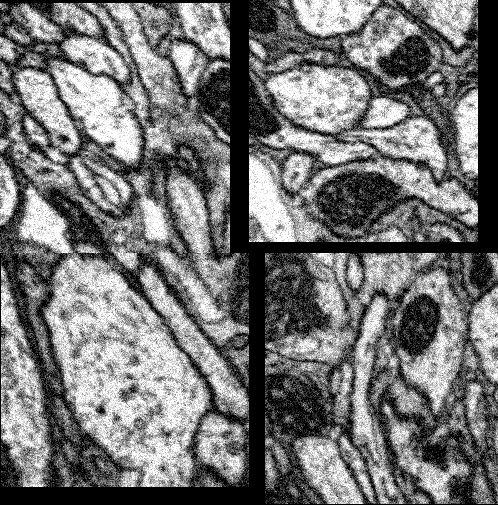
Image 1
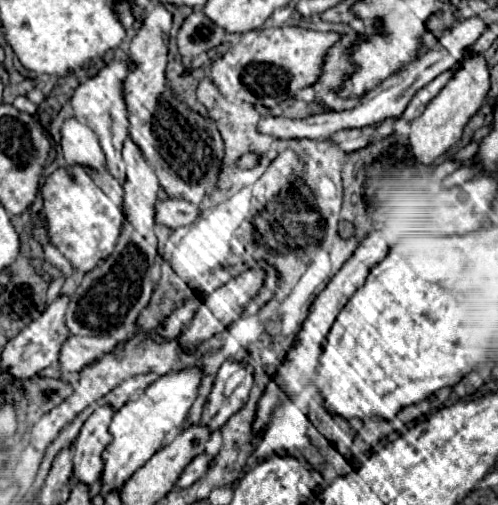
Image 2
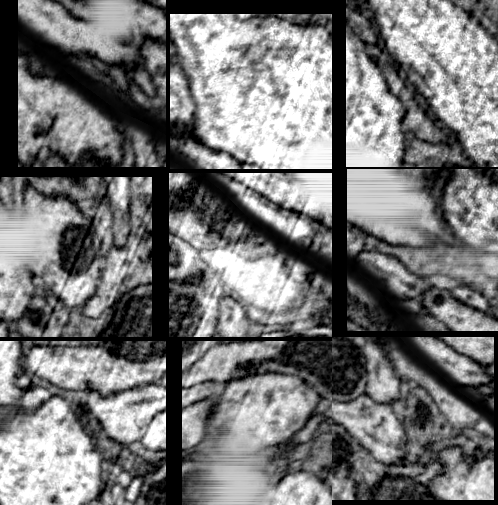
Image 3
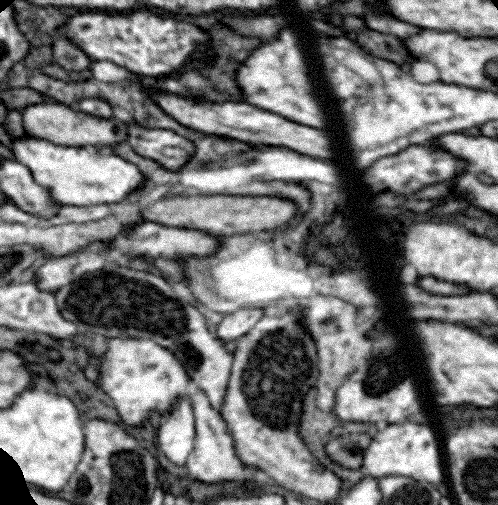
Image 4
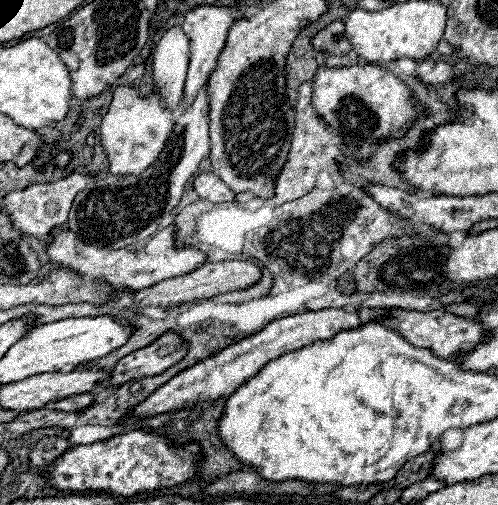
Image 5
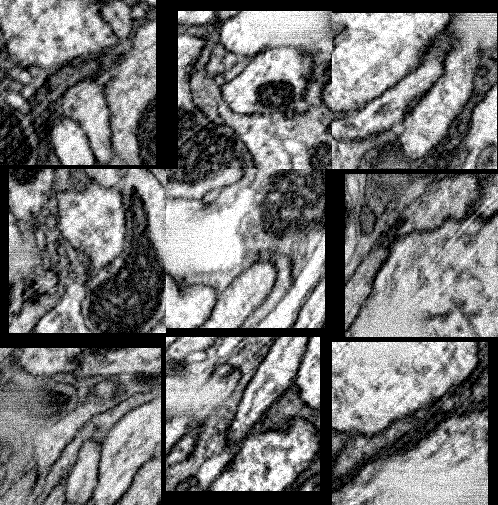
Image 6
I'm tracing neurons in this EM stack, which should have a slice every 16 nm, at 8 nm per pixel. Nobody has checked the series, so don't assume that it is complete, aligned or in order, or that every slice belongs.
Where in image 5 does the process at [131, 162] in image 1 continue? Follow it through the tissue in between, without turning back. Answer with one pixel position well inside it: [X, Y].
[49, 348]

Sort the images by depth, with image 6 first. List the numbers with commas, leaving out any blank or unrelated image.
6, 5, 4, 3, 2, 1

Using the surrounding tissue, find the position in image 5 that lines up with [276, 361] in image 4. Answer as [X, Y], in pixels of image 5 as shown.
[252, 142]

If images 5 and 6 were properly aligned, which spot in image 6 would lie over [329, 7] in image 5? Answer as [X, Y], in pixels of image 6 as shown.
[201, 40]

